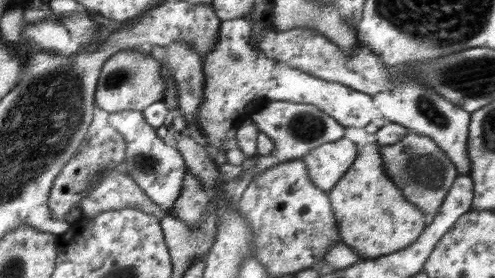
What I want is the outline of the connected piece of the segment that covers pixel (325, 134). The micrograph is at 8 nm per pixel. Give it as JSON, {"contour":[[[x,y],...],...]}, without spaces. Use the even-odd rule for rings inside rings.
{"contour":[[[269,101],[250,112],[251,118],[261,133],[274,143],[272,152],[257,155],[254,171],[260,174],[275,165],[291,160],[301,160],[304,155],[325,143],[343,138],[345,126],[312,104],[297,104],[291,101]]]}

